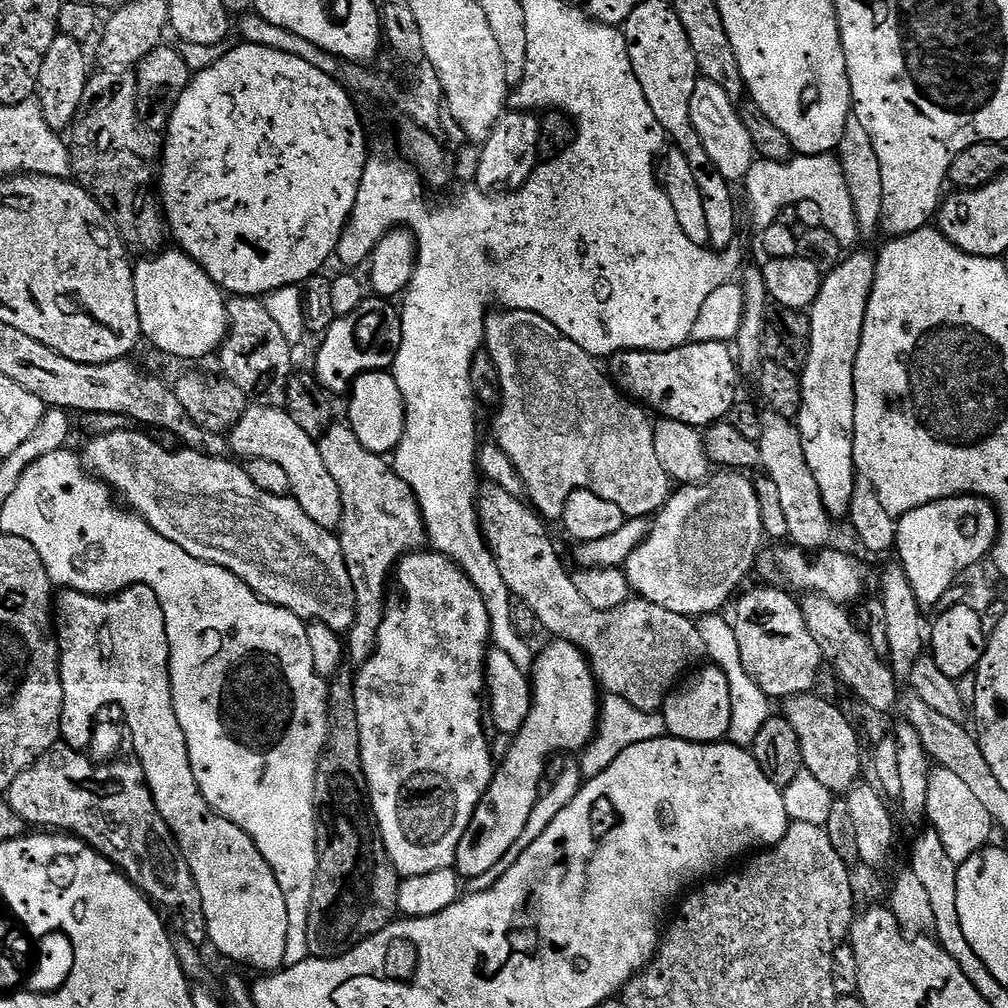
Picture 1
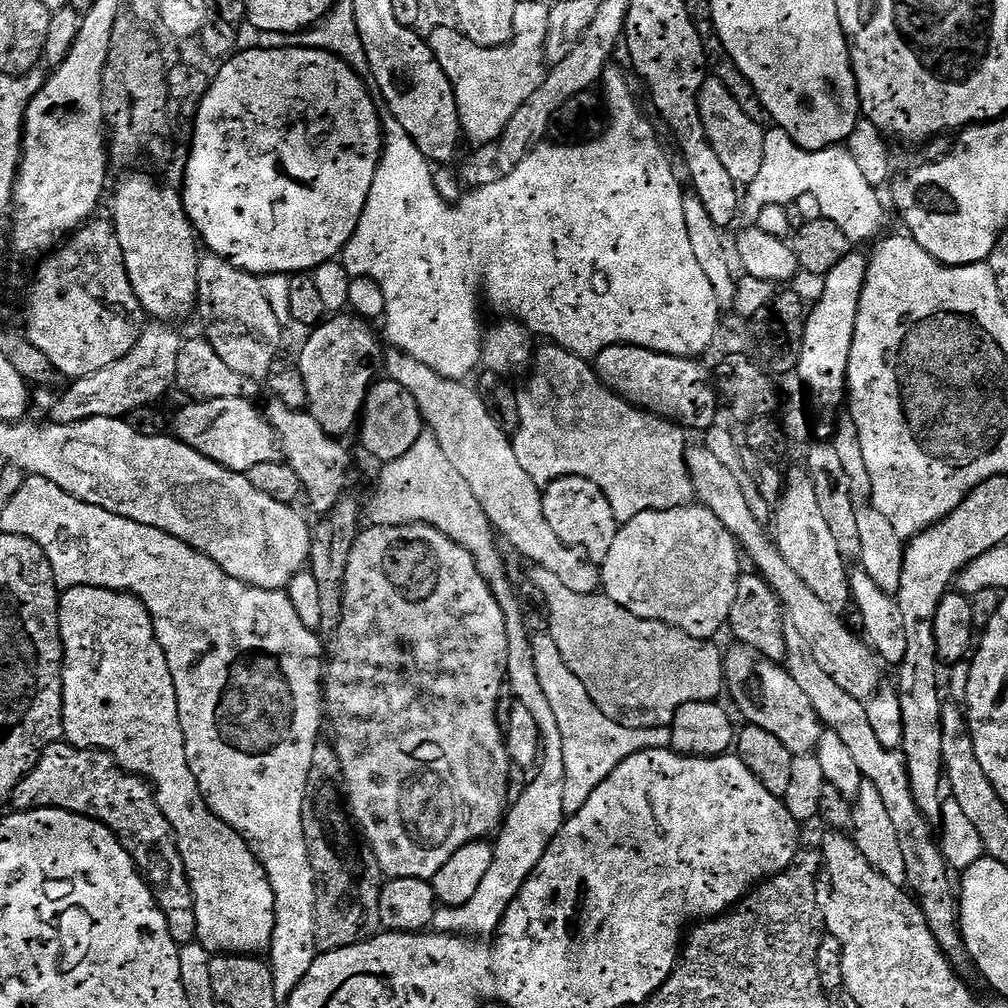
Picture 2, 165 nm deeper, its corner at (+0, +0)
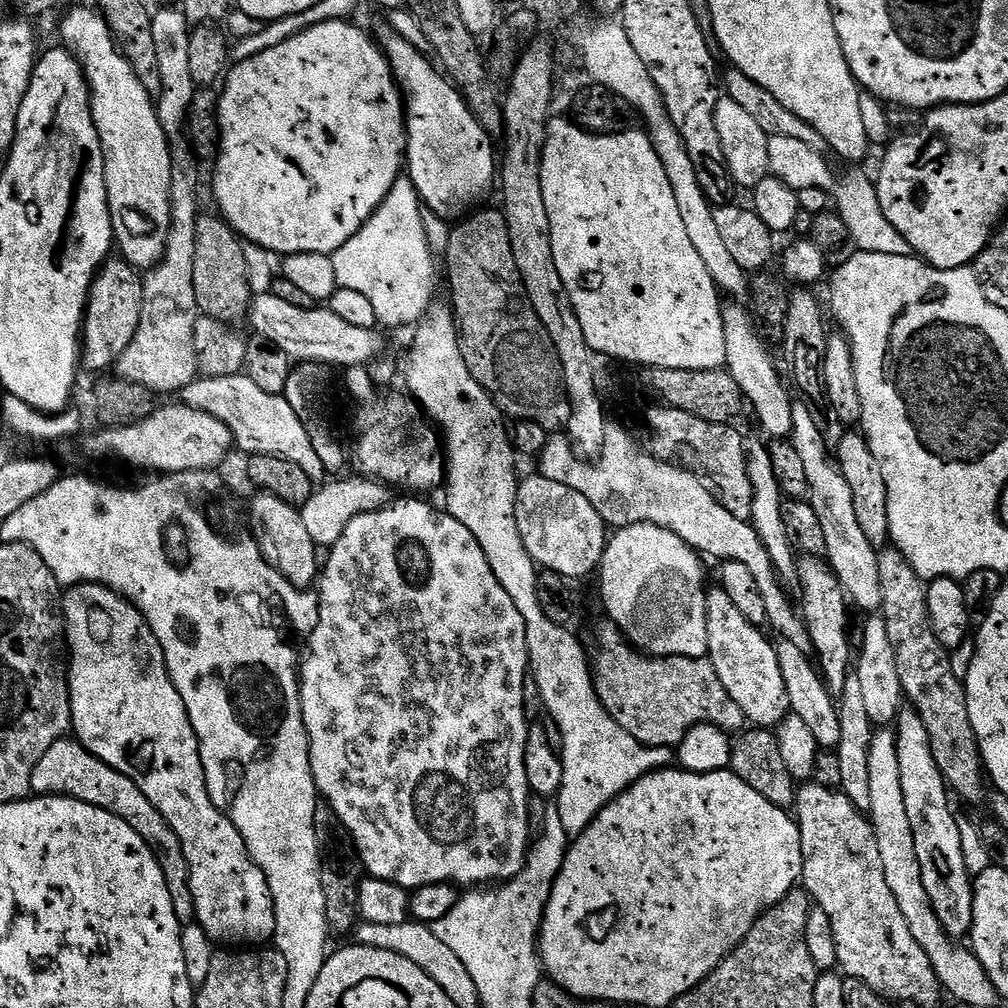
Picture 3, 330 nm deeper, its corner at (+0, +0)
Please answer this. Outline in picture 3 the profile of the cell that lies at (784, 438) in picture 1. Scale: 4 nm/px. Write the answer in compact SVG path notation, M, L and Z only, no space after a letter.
M804 558L797 563L796 575L802 607L802 619L808 628L812 652L818 671L833 698L839 698L854 668L854 648L848 645L848 608L850 601L840 579L828 563L820 558Z

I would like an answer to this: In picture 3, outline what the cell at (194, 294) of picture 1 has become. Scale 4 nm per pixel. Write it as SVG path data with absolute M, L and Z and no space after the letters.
M95 7L72 8L60 24L63 47L80 61L84 77L88 79L88 92L92 95L92 117L102 142L106 194L112 219L112 235L119 255L137 270L151 270L164 256L168 231L171 226L171 145L162 130L153 93L142 86L132 63L124 57L112 36L110 26Z

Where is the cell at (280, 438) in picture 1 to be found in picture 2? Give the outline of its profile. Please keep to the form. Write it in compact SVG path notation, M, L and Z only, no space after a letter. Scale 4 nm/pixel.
M214 398L188 402L185 405L177 414L171 431L177 440L198 450L198 454L208 456L230 470L245 474L250 466L258 466L258 462L270 462L281 455L278 437L269 424L267 415L261 409L259 412L248 398Z

